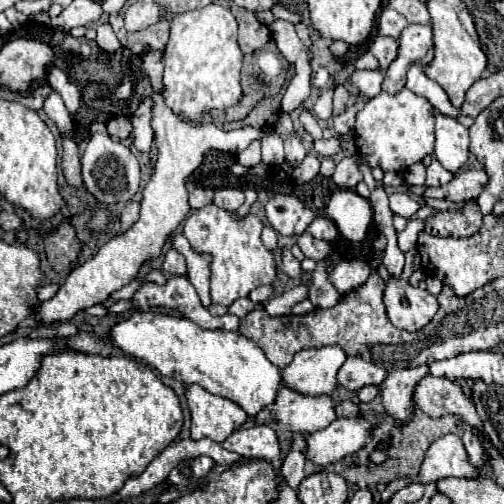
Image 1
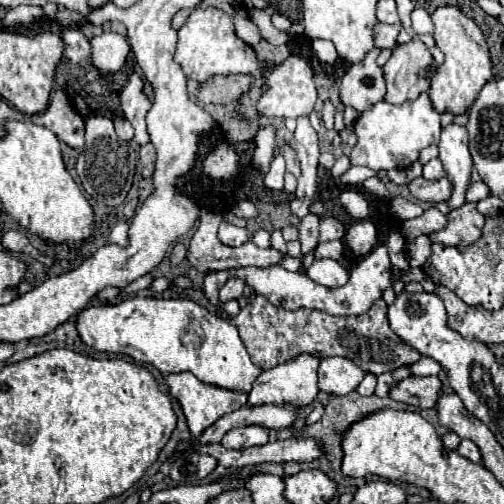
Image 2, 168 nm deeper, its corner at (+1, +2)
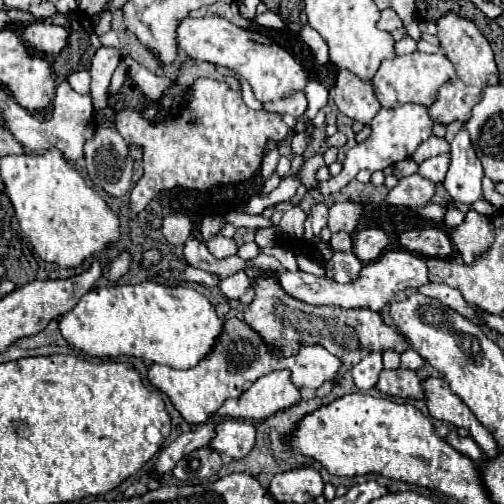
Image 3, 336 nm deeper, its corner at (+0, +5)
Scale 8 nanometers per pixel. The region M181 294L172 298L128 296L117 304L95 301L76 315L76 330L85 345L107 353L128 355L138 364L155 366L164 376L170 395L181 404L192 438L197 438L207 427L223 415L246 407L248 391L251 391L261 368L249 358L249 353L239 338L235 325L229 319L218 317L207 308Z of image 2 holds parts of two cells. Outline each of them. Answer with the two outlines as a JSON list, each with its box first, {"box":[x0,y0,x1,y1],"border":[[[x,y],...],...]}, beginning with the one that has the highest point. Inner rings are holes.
[{"box":[75,294,262,394],"border":[[[177,294],[172,298],[156,299],[156,297],[133,295],[122,299],[115,305],[95,301],[79,311],[75,318],[75,327],[81,341],[94,351],[104,352],[105,354],[116,353],[121,354],[121,356],[128,355],[131,360],[138,364],[155,366],[163,376],[188,371],[208,385],[218,385],[224,389],[248,394],[255,378],[260,375],[262,370],[249,358],[249,353],[239,338],[235,325],[231,324],[229,319],[211,313],[207,308],[190,299],[189,296],[185,296],[185,299],[181,299],[181,296],[183,295]]]},{"box":[164,373,248,438],"border":[[[170,373],[164,376],[164,381],[169,388],[170,395],[181,404],[181,410],[186,417],[186,423],[191,431],[192,438],[197,438],[207,427],[213,425],[223,415],[234,413],[235,410],[246,407],[248,394],[241,391],[233,391],[218,387],[218,385],[208,385],[197,379],[193,373]]]}]

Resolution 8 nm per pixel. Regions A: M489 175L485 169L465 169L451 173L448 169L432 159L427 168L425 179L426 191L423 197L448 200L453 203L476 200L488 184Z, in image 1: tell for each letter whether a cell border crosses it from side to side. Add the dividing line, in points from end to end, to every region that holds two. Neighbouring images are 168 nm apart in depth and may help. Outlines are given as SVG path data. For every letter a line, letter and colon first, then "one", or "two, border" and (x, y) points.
A: two, border (455, 173), (448, 182), (440, 186), (427, 187)

